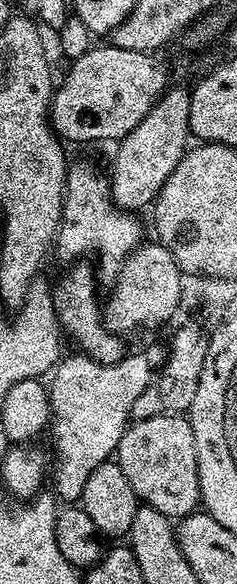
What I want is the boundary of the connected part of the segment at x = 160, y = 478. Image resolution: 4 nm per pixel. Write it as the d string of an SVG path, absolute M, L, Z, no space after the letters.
M166 414L141 422L132 421L121 436L117 461L142 505L157 508L157 512L172 520L200 509L197 448L193 428L184 415Z

